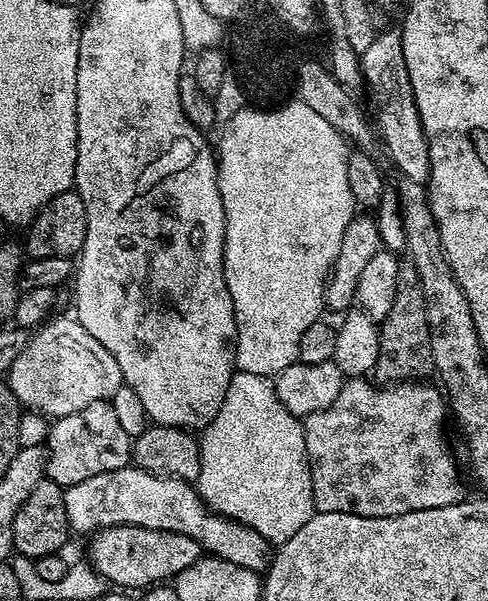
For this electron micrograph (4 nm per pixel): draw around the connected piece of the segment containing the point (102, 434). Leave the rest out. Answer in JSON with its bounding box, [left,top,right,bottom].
[44,400,132,489]

